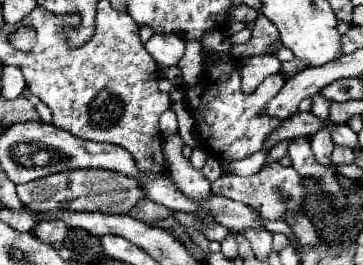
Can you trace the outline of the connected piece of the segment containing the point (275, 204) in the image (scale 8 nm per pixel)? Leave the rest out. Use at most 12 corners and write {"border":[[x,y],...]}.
{"border":[[271,163],[251,177],[223,175],[211,191],[267,219],[303,213],[299,173]]}

